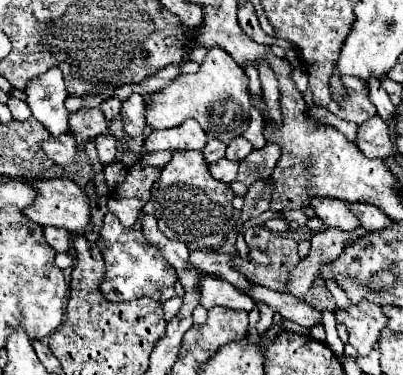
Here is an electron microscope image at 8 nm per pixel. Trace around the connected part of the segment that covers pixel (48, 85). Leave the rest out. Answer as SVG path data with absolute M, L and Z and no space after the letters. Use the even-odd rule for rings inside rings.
M50 68L46 74L32 80L24 92L28 94L26 102L32 116L50 132L50 136L58 138L68 132L68 110L64 106L68 92L58 68Z

